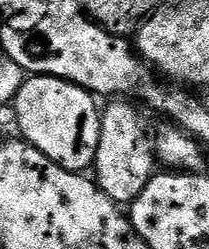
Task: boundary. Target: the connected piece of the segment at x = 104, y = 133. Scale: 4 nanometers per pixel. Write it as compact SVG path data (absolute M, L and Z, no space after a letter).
M112 100L102 110L100 139L94 163L94 181L110 200L117 204L130 204L146 188L158 170L158 154L153 139L148 139L148 126L128 100Z

